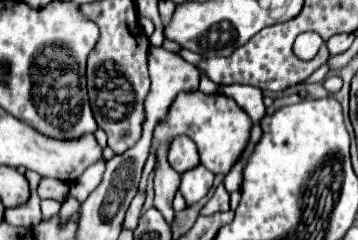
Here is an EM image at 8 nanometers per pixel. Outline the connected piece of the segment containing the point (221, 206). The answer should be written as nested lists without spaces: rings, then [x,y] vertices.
[[[217,186],[217,190],[215,190],[215,194],[209,198],[209,202],[201,208],[201,214],[205,216],[205,214],[215,214],[215,212],[225,212],[225,210],[229,210],[229,194],[225,192],[225,188],[223,186]]]

